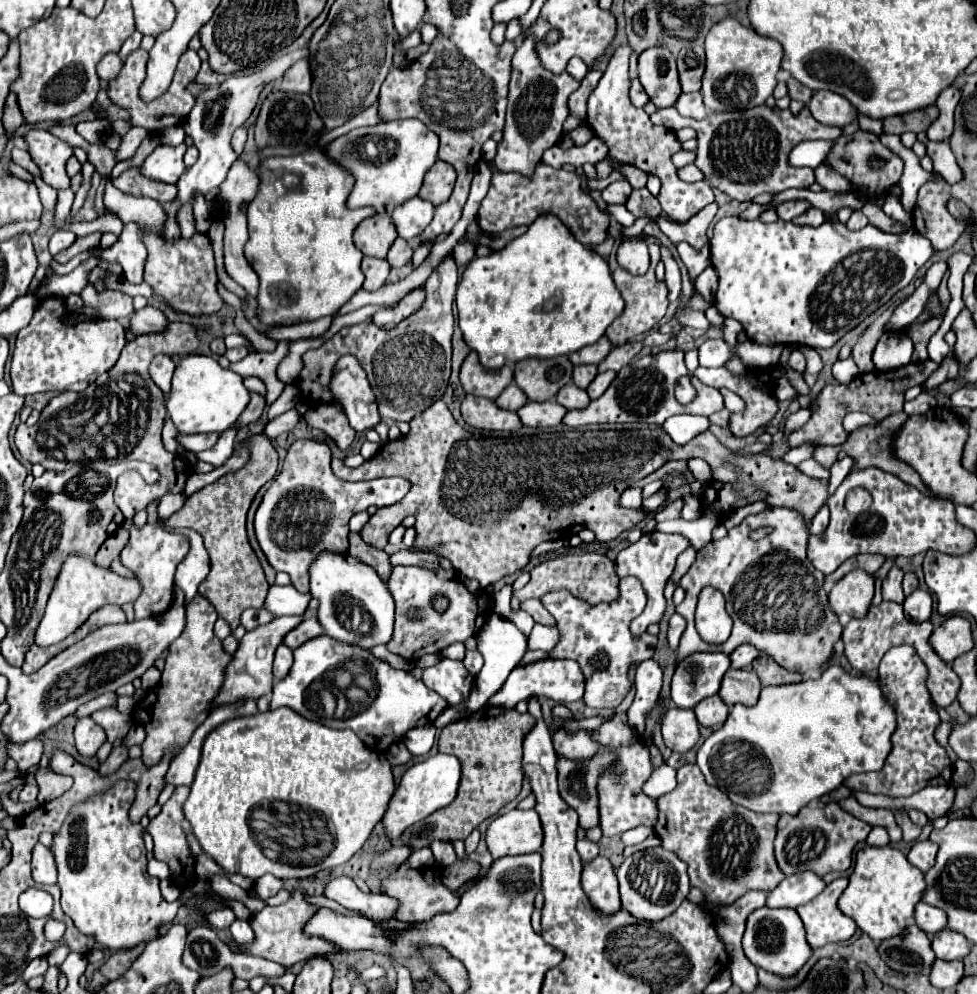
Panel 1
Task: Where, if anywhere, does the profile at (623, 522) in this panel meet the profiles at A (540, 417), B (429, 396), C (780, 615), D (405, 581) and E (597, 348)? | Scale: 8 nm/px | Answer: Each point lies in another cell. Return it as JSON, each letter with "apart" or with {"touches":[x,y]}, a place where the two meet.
{"A":{"touches":[543,427]},"B":{"touches":[426,408]},"C":{"touches":[792,510]},"D":{"touches":[469,577]},"E":"apart"}

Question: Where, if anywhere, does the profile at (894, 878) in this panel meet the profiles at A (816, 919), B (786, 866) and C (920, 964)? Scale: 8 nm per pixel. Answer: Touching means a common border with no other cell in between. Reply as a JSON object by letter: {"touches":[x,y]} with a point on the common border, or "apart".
{"A":{"touches":[842,911]},"B":{"touches":[854,852]},"C":{"touches":[897,934]}}

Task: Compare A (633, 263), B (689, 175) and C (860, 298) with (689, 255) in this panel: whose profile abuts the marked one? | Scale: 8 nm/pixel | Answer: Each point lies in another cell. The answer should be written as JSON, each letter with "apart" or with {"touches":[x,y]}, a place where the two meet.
{"A":"apart","B":"apart","C":{"touches":[709,255]}}

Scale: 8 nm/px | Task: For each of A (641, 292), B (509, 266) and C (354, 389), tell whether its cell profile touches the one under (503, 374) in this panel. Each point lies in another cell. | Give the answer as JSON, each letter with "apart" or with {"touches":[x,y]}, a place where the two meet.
{"A":"apart","B":{"touches":[484,365]},"C":"apart"}

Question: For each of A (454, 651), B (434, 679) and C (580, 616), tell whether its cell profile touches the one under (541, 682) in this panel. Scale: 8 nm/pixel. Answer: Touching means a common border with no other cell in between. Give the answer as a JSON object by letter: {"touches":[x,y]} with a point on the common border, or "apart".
{"A":"apart","B":"apart","C":{"touches":[580,670]}}

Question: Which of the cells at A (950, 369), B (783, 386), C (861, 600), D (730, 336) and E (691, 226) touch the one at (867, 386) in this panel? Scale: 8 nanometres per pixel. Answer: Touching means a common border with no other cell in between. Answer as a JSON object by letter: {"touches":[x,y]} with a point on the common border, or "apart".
{"A":{"touches":[932,373]},"B":"apart","C":"apart","D":"apart","E":"apart"}

